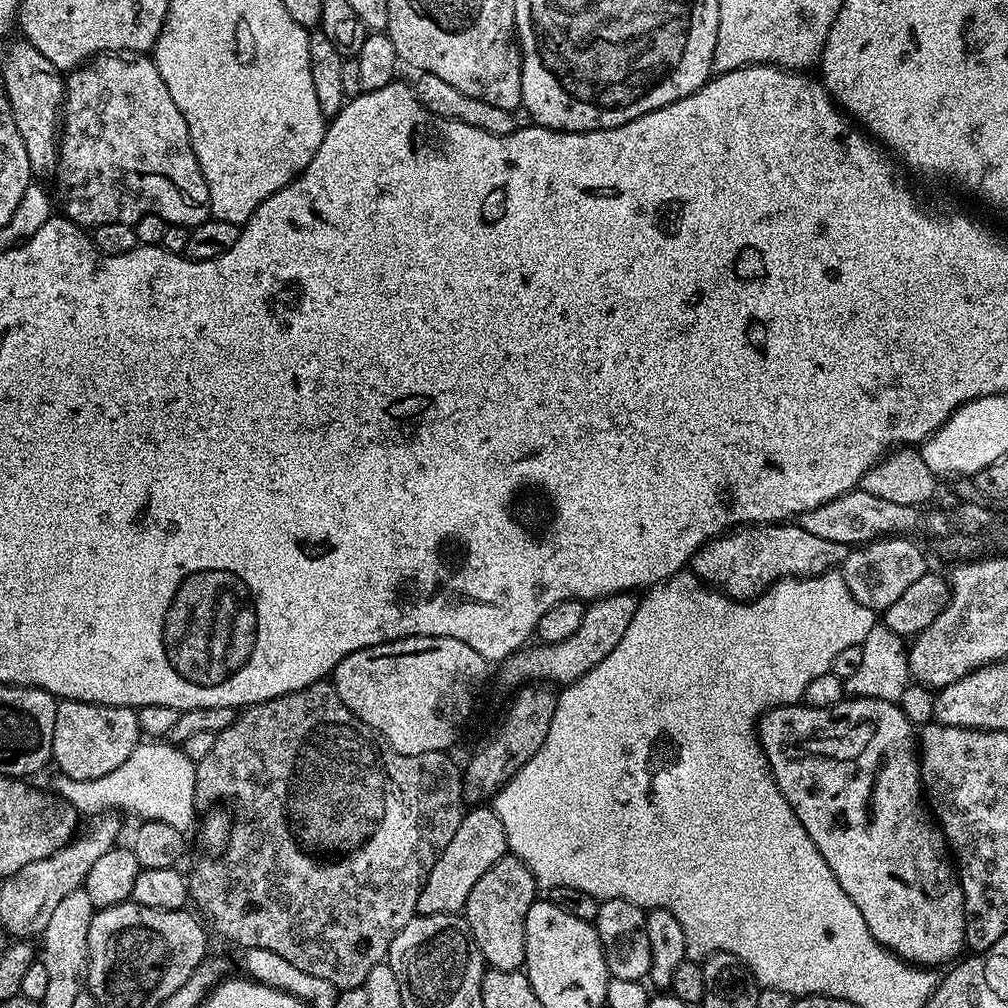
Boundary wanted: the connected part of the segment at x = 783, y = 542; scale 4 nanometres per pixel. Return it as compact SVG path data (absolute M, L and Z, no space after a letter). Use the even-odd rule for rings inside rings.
M799 523L758 524L725 531L724 535L703 544L692 556L690 571L730 599L751 602L777 580L821 576L823 572L831 572L845 555L845 545L817 538L815 534L802 530Z

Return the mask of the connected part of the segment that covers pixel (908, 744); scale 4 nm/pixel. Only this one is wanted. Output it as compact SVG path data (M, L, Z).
M857 696L839 700L829 708L810 708L803 703L785 704L783 708L770 708L758 721L758 741L760 749L764 751L764 756L768 759L768 765L776 780L778 790L794 810L798 822L802 822L806 834L810 834L814 846L818 846L818 854L822 854L822 858L826 858L826 866L830 866L838 886L842 886L842 890L846 890L846 894L850 894L850 902L854 902L854 906L858 906L858 911L866 921L870 934L874 934L878 943L883 948L891 950L895 956L908 961L909 964L923 966L929 970L935 969L937 967L935 964L945 963L944 965L947 965L949 962L955 961L961 955L959 952L965 951L966 948L964 942L966 934L964 895L960 889L957 873L950 863L950 849L944 839L944 834L926 807L920 783L918 740L914 735L913 724L908 721L899 703Z

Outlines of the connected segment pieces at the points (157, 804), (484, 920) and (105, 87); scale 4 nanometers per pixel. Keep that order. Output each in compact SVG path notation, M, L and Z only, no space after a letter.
M141 742L118 770L110 770L110 774L102 774L102 778L93 780L72 780L60 774L55 791L60 799L73 804L77 813L89 812L92 818L101 814L133 812L141 821L166 822L166 826L187 833L198 811L196 765L197 761L186 758L183 747L171 742Z
M505 854L502 859L482 878L478 878L474 890L462 913L468 921L478 950L484 956L488 968L519 972L523 969L526 958L526 910L538 898L538 885L530 870L518 857Z
M101 54L101 55L99 55L99 56L97 56L97 57L95 57L95 58L93 58L93 59L91 59L91 60L89 60L89 61L88 61L88 63L87 63L87 64L85 64L85 65L83 65L83 66L81 66L81 67L79 67L79 68L77 68L77 69L75 69L75 70L72 70L72 71L69 71L69 72L68 72L68 73L67 73L67 76L66 76L66 83L65 83L65 86L64 86L64 107L63 107L63 109L62 109L62 127L61 127L61 129L60 129L60 131L59 131L59 133L58 133L58 159L57 159L57 161L56 161L56 170L55 170L55 173L54 173L54 181L55 181L55 180L56 180L56 196L57 196L57 197L56 197L56 196L55 196L55 199L56 199L56 200L57 200L57 201L58 201L58 204L59 204L59 200L58 200L58 199L60 199L60 204L61 204L61 206L62 206L62 207L64 207L64 209L62 209L62 212L63 212L63 215L64 215L64 216L65 216L65 217L67 217L67 219L69 219L69 220L72 220L72 221L74 221L74 223L75 223L75 224L79 224L79 225L80 225L80 227L81 227L81 228L83 228L83 229L85 229L85 230L93 230L93 229L94 229L94 228L96 228L96 227L98 227L98 226L102 226L102 225L103 225L103 224L104 224L104 223L124 223L124 224L128 224L128 225L133 225L133 224L136 224L136 223L137 223L137 222L138 222L138 218L142 218L142 217L143 217L143 216L145 216L145 215L146 215L146 214L154 214L154 215L155 215L155 216L157 216L157 217L158 217L158 218L162 218L162 219L163 219L163 220L164 220L164 221L166 221L166 222L167 222L167 224L181 224L181 225L182 225L182 226L183 226L183 227L184 227L184 228L186 228L186 229L189 229L189 230L191 230L191 229L193 229L193 228L195 228L195 227L196 227L196 225L198 225L198 224L201 224L201 223L202 223L202 222L203 222L203 220L206 220L206 219L209 219L209 216L210 216L210 213L211 213L211 211L212 211L212 207L211 207L211 206L210 206L210 194L209 194L209 193L208 193L208 187L207 187L207 186L206 186L206 178L205 178L205 177L204 177L204 175L203 175L203 174L202 174L202 170L201 170L201 169L200 169L200 167L199 167L199 166L198 166L198 158L197 158L197 157L196 157L196 155L195 155L195 154L194 154L194 150L193 150L193 149L192 149L192 139L191 139L191 138L190 138L190 134L189 134L189 133L188 133L188 127L187 127L187 126L186 126L186 118L182 118L182 110L178 110L178 106L174 106L174 98L170 98L170 90L166 90L166 82L162 82L162 74L158 74L158 66L157 66L157 65L156 65L156 61L155 61L155 59L152 59L152 58L125 58L125 57L124 57L124 56L123 56L123 55L120 55L120 54Z

